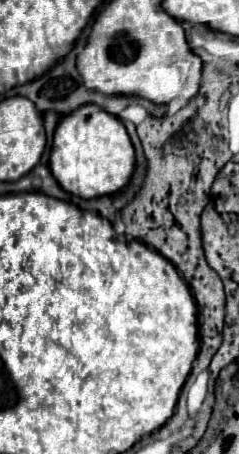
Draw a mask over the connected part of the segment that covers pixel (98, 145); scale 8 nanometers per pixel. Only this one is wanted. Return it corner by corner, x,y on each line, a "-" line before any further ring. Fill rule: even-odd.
89,104
59,122
53,136
49,168
61,188
69,194
85,200
111,196
129,184
135,170
135,150
123,122
117,116

